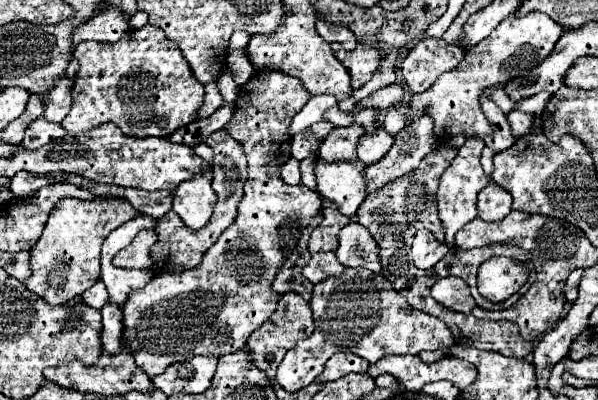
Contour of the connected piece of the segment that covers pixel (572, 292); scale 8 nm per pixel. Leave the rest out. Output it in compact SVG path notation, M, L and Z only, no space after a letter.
M576 269L576 271L572 271L572 275L566 281L564 297L566 297L568 303L574 303L576 301L576 299L570 299L570 297L578 297L578 281L580 281L580 277L582 277L582 269Z

